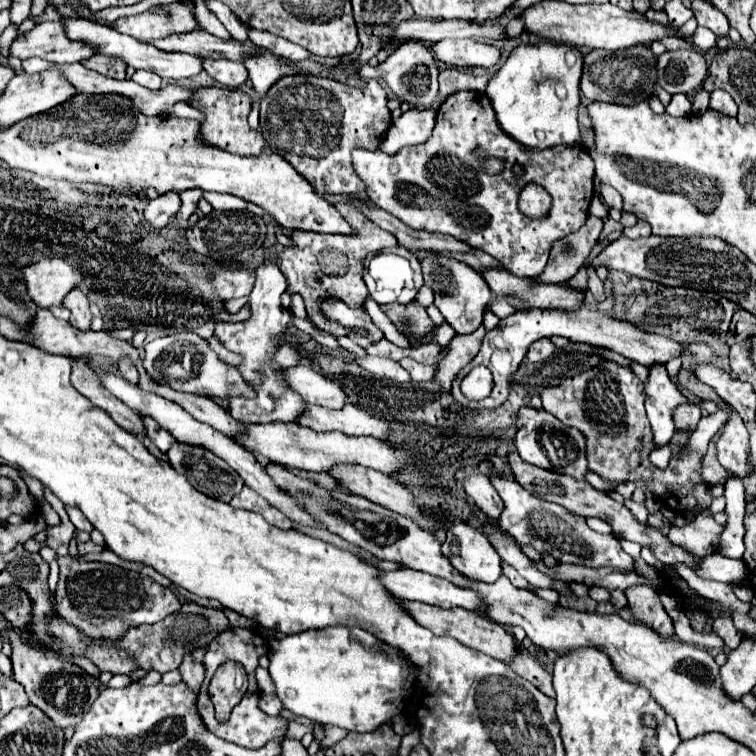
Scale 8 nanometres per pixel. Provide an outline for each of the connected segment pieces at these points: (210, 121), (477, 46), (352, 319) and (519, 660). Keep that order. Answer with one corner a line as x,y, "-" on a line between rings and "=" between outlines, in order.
200,87
200,91
196,91
190,103
206,111
206,119
202,121
202,139
206,143
238,155
258,155
262,151
264,139
248,125
248,113
252,109
248,93
244,93
242,89
230,91
228,87
=
442,39
440,43
430,43
436,59
450,69
470,69
470,67
494,67
500,59
500,51
494,45
478,43
472,39
=
324,299
322,311
324,311
326,319
336,321
336,323
340,323
346,329
352,329
352,327
364,327
364,329
368,329
370,337
366,337
366,339
358,339
354,333
348,335
354,343
358,343
364,349
368,345
376,345
380,339
384,339
384,333
372,323
372,319
370,319
366,309
352,309
348,305
340,303
340,299
=
518,653
516,659
512,663
506,663
512,671
516,671
518,675
522,675
526,681
530,681
532,685
536,685
544,695
554,697
554,687
552,687
552,675
544,671
544,667
530,657
528,653

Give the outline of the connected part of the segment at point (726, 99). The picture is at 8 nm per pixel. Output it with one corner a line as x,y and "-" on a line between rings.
712,91
712,95
710,95
710,109
716,109
716,111
720,111
724,115
730,115
730,117
738,115
736,101
726,91

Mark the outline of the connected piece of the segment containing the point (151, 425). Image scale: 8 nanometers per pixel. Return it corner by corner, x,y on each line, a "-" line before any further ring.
144,417
144,425
146,425
146,429
148,429
148,437
152,439
152,443
154,443
162,453
166,453
166,451
172,447
172,443
176,441
168,431
160,429
152,419

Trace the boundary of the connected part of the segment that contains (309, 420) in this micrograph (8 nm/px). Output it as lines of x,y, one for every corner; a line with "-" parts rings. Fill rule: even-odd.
346,403
342,411
308,405
308,411
300,415
298,425
310,427
314,431
342,431
346,435
372,435
376,439
386,439
386,431
388,431
384,419
368,415
366,411
350,403

